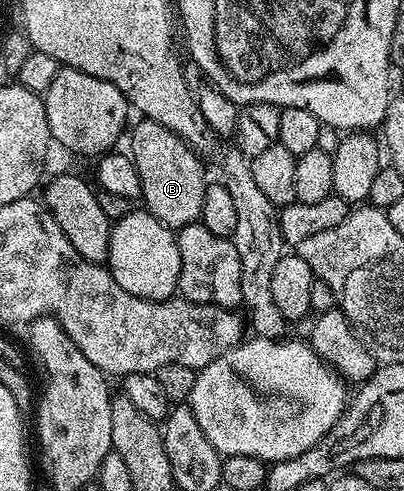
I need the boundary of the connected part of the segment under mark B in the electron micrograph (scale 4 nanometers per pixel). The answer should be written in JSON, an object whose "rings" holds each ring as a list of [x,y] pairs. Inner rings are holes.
{"rings":[[[139,119],[139,124],[129,129],[129,155],[134,157],[134,165],[140,174],[140,197],[145,211],[154,215],[160,223],[171,230],[177,230],[195,223],[201,217],[204,194],[208,177],[203,157],[190,147],[168,126],[160,126],[155,120]]]}

